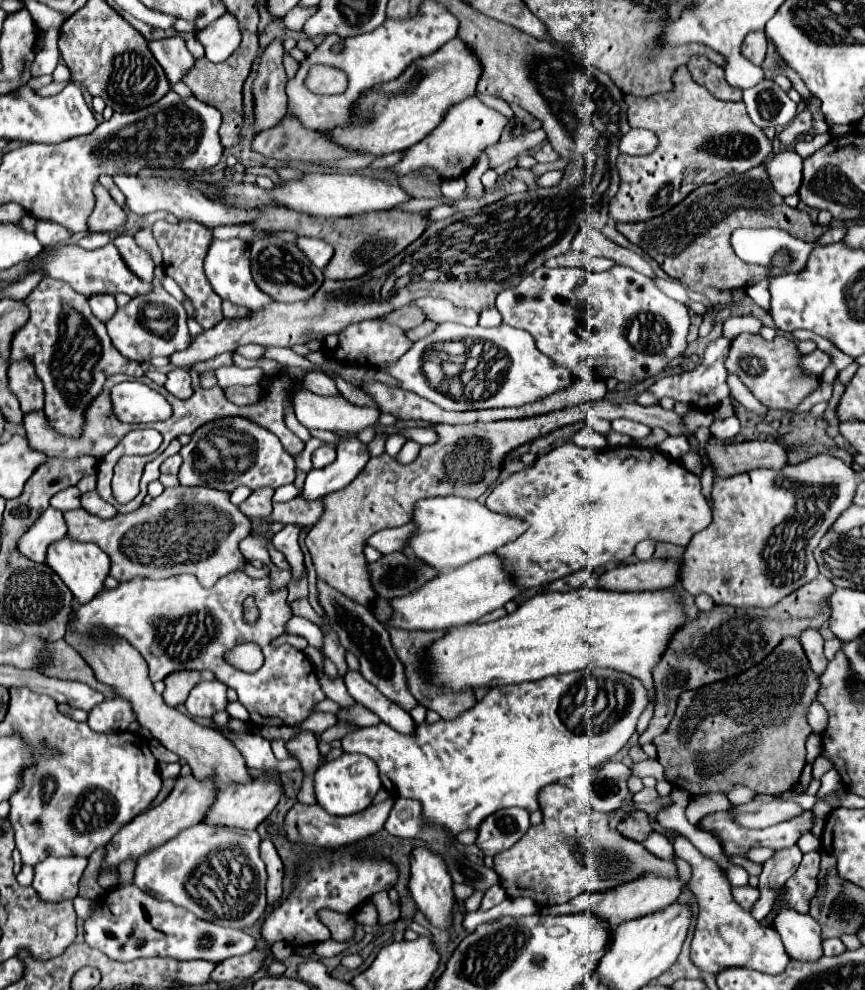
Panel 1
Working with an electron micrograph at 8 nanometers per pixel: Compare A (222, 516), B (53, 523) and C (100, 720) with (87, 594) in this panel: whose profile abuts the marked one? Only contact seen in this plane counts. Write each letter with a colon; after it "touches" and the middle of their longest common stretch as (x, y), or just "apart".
A: touches (98, 546)
B: touches (51, 544)
C: apart

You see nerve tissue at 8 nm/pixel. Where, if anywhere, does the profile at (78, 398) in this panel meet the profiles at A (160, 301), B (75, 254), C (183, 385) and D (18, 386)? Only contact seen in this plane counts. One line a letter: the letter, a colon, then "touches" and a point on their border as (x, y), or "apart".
A: touches (118, 350)
B: touches (69, 285)
C: touches (166, 378)
D: touches (35, 375)

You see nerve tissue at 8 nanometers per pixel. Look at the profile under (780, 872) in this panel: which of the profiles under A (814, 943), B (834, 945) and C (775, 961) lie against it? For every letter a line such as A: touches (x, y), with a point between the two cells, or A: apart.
A: touches (774, 900)
B: apart
C: touches (754, 917)

